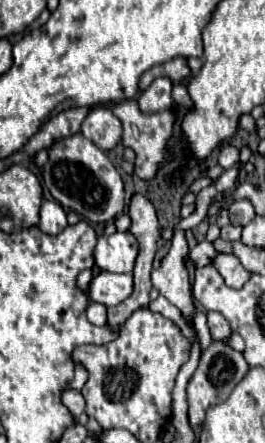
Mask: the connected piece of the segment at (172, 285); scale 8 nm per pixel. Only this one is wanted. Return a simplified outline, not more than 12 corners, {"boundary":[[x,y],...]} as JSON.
{"boundary":[[182,230],[153,270],[153,286],[193,328],[195,304]]}

